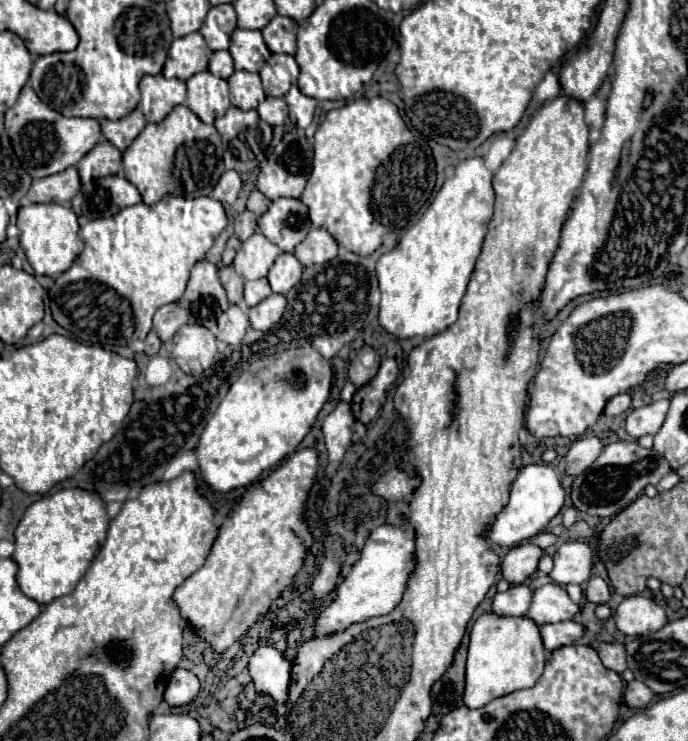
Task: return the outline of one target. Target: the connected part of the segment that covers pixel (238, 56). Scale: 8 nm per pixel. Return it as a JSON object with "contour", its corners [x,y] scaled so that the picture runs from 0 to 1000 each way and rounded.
{"contour":[[[344,38],[336,46],[333,70],[342,81],[342,94],[359,94],[359,97],[376,97],[379,89],[394,76],[376,40],[350,40],[350,38]]]}

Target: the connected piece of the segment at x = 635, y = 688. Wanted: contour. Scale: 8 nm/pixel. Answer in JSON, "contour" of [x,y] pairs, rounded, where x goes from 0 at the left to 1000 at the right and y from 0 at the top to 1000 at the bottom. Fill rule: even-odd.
{"contour":[[[917,918],[911,920],[911,928],[908,928],[908,947],[911,953],[917,955],[935,955],[940,953],[946,945],[949,945],[949,934],[929,918]]]}

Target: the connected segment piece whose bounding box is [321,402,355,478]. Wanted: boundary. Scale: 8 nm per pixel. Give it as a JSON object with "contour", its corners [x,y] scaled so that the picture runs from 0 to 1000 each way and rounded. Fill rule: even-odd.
{"contour":[[[490,543],[487,553],[469,567],[467,580],[469,580],[472,602],[475,602],[475,634],[472,634],[475,645],[481,645],[490,637],[510,599],[513,572],[516,572],[516,564],[510,564],[510,553],[504,543]]]}

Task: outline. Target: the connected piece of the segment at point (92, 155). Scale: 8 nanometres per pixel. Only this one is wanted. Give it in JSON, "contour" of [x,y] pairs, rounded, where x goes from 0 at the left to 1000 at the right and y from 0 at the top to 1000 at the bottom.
{"contour":[[[156,189],[144,192],[112,221],[121,254],[129,254],[129,246],[144,243],[156,235],[170,235],[173,227],[176,227],[176,205],[167,197],[161,197]]]}

